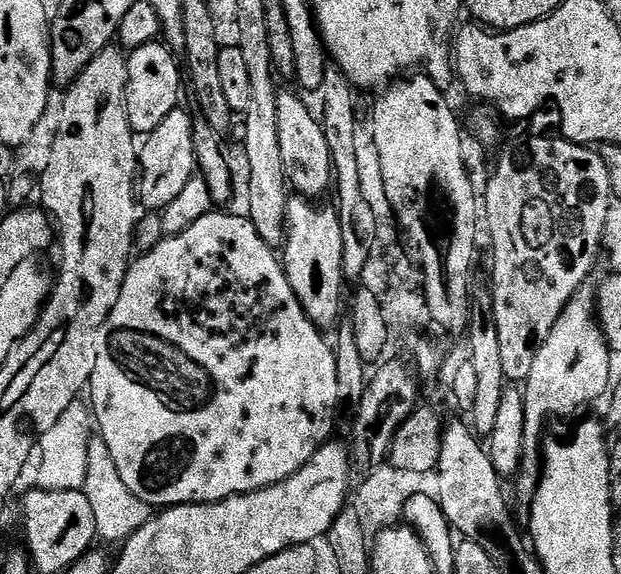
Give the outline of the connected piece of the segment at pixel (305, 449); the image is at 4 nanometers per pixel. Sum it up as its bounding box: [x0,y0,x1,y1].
[88,210,340,506]

